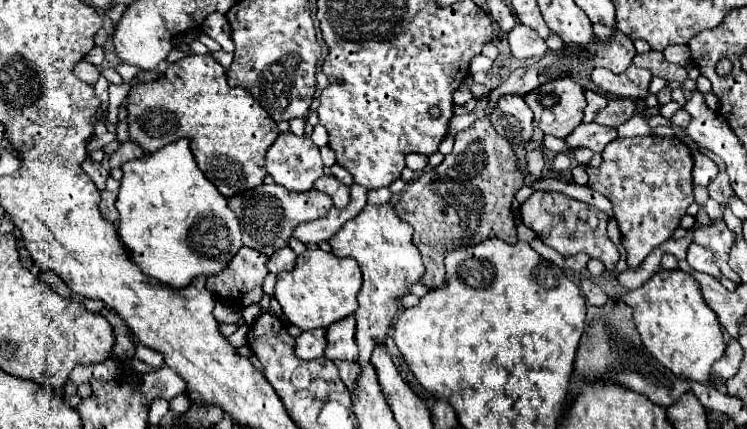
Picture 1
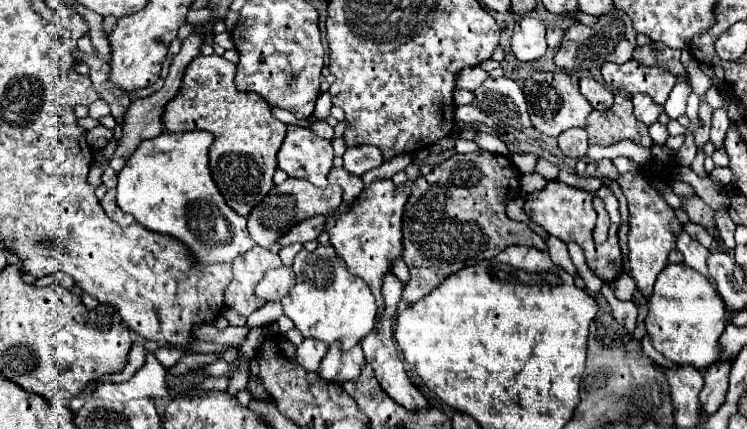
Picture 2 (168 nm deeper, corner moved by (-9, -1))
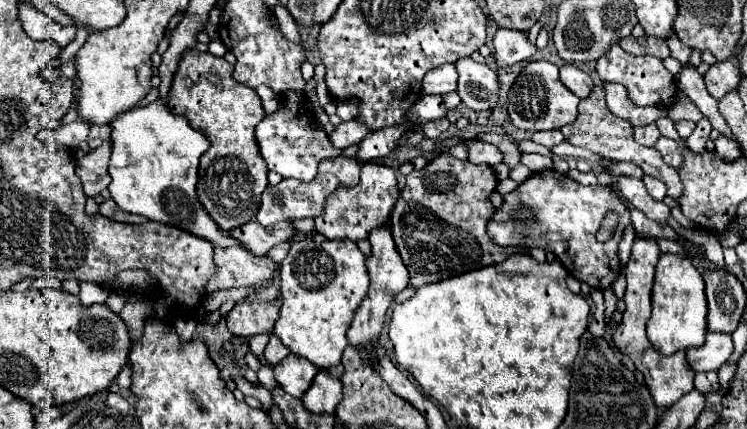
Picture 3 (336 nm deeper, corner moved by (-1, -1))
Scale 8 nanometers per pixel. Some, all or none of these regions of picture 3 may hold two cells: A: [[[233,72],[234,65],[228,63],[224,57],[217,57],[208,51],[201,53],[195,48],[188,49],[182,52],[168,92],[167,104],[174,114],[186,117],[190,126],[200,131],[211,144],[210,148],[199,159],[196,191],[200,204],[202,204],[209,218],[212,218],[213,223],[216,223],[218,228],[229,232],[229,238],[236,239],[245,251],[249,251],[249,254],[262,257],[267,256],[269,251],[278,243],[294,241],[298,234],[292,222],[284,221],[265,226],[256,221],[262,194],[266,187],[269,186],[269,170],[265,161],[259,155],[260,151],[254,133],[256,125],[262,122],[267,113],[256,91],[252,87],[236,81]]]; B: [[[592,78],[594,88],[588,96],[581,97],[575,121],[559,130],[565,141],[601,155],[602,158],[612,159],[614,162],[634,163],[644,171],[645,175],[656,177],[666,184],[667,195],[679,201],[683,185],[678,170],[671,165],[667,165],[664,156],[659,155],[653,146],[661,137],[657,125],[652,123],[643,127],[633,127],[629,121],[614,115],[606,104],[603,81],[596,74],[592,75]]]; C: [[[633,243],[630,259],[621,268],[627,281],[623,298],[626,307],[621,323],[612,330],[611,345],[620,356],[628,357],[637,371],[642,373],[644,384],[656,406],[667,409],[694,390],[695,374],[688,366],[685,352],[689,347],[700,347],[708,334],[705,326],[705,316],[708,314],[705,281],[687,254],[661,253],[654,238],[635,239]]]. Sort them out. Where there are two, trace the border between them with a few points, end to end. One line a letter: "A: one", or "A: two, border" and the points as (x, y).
A: two, border (255, 220), (245, 222), (228, 231)
B: two, border (633, 127), (633, 138), (640, 144), (652, 146)
C: two, border (661, 253), (654, 268), (646, 336), (663, 354), (684, 352)

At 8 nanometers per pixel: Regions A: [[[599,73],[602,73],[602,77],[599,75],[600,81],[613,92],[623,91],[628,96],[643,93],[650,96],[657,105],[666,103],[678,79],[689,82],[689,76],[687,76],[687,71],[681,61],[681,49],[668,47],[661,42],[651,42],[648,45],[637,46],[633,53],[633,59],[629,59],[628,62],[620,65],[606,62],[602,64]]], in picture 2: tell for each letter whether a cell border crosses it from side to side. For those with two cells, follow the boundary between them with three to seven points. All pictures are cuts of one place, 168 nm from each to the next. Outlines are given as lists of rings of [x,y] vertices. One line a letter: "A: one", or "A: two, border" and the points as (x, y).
A: two, border (633, 59), (643, 66), (661, 66), (677, 79)

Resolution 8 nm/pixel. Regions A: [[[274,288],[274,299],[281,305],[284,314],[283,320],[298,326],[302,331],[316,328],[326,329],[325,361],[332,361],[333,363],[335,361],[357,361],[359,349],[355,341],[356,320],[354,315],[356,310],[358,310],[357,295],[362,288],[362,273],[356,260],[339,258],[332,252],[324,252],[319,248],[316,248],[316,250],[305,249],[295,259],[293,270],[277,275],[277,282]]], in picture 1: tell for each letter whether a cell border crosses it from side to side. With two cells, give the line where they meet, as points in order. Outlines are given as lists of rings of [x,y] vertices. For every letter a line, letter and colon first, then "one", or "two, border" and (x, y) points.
A: two, border (353, 316), (350, 315), (339, 319), (325, 328)

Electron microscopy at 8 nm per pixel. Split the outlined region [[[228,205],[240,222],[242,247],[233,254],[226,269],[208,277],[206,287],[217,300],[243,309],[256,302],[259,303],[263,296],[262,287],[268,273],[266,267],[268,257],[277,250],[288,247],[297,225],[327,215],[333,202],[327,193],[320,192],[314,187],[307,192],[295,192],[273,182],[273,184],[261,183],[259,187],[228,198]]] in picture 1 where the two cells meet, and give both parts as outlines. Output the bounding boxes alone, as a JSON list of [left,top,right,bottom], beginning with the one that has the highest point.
[[228,182,333,257],[206,245,267,308]]

